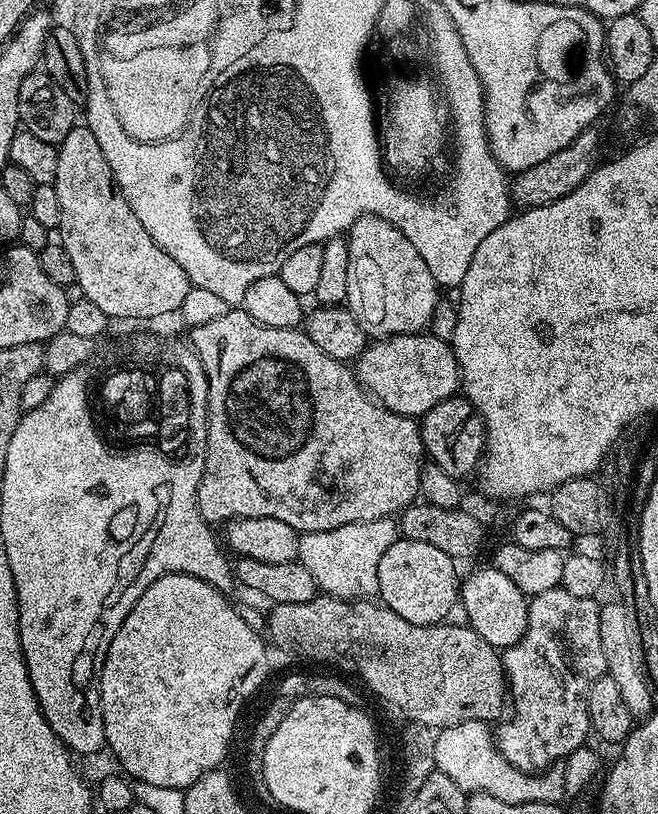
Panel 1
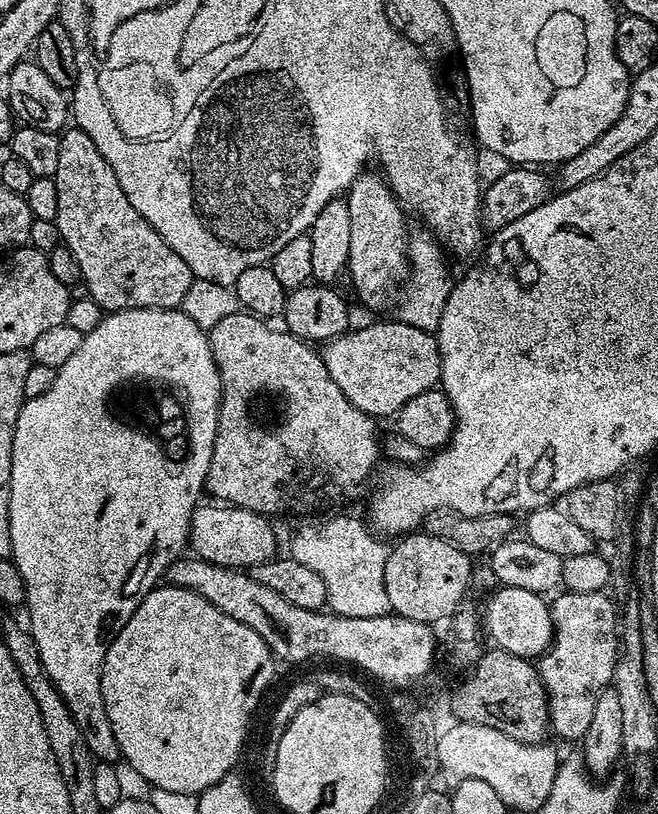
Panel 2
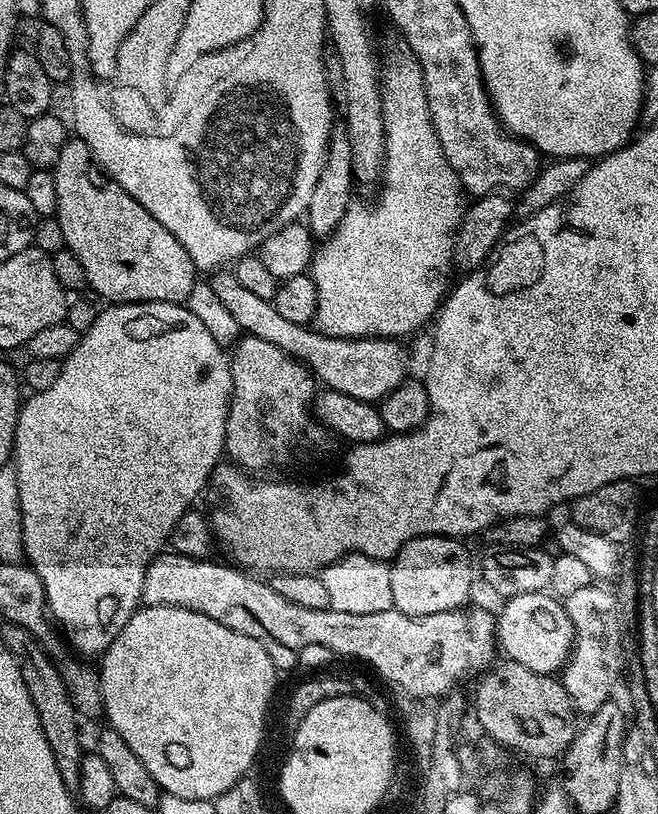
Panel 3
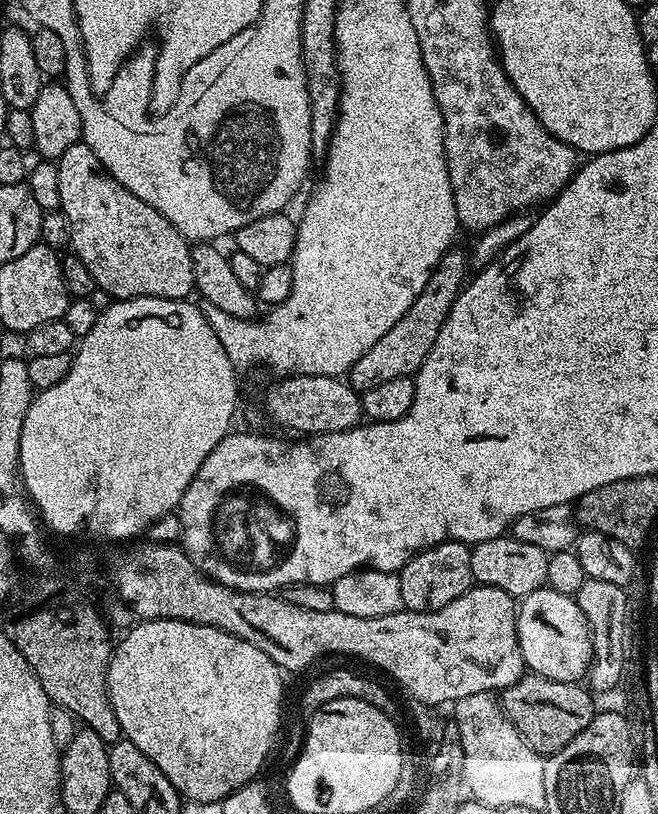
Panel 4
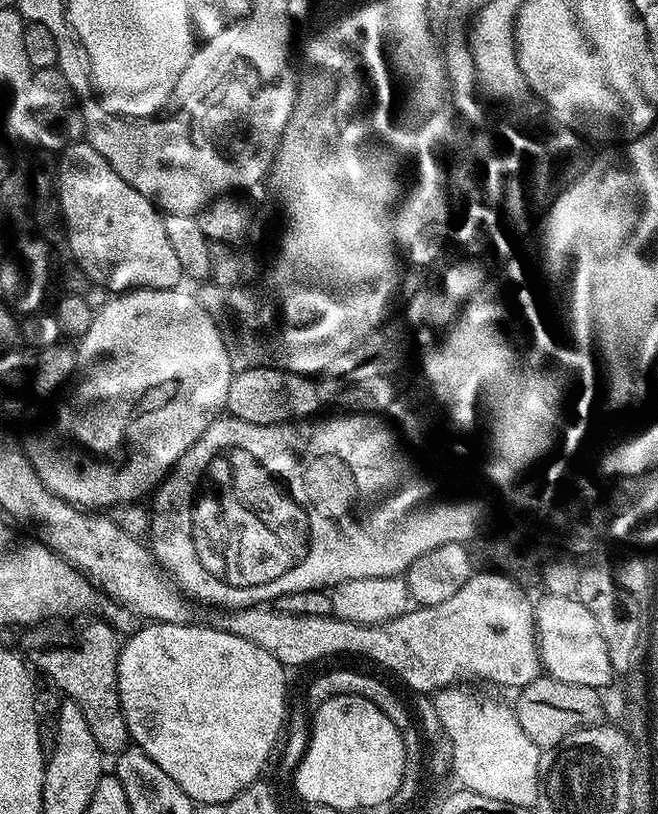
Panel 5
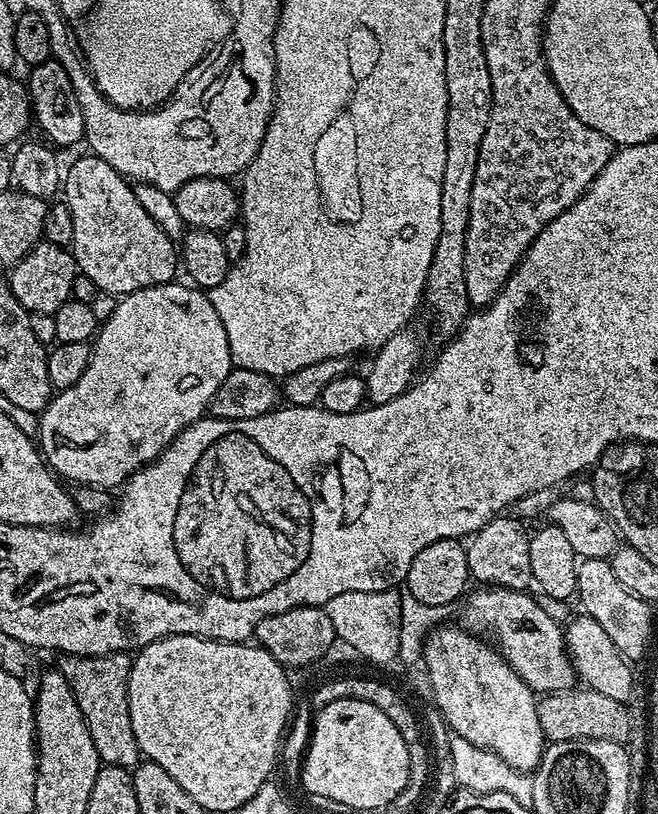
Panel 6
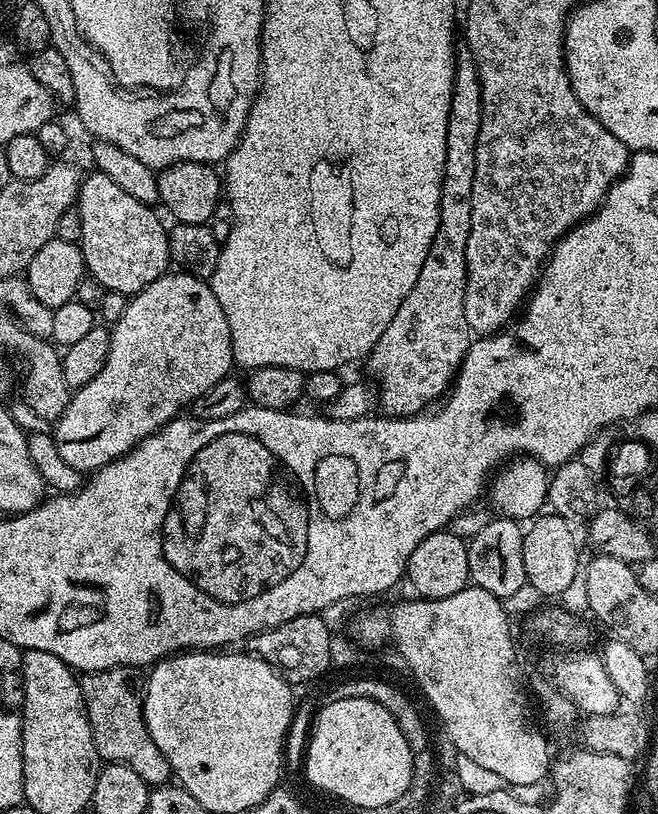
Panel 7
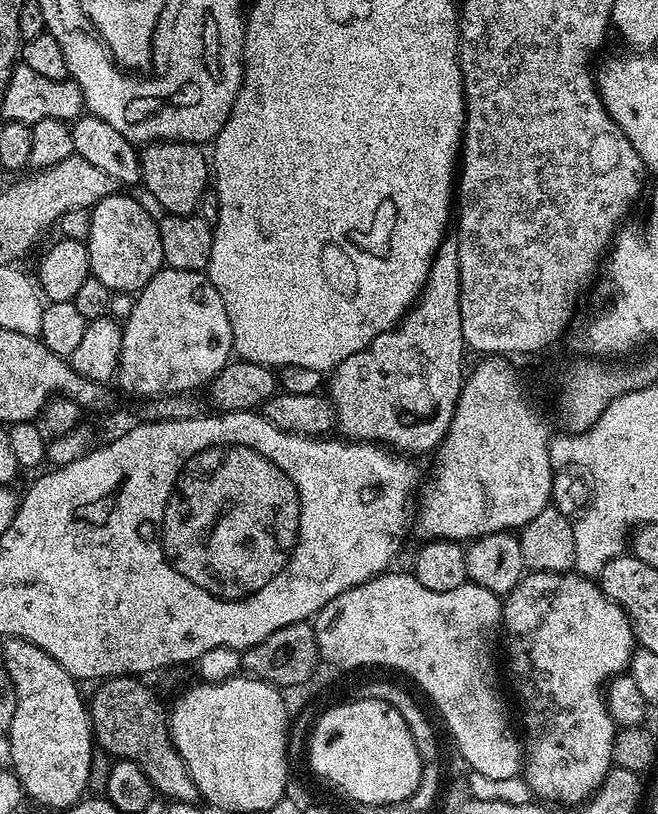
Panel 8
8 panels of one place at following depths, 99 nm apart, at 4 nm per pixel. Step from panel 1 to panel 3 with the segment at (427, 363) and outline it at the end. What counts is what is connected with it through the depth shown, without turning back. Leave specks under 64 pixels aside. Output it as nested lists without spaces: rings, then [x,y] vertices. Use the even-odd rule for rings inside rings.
[[[228,270],[217,271],[210,283],[214,294],[230,311],[241,331],[247,335],[271,342],[288,355],[295,356],[306,365],[313,376],[325,389],[340,391],[369,402],[379,402],[389,396],[404,380],[409,379],[408,352],[401,341],[387,336],[362,336],[347,340],[344,336],[323,336],[307,325],[291,322],[279,314],[273,301],[256,297],[250,290],[238,283],[235,275]]]

